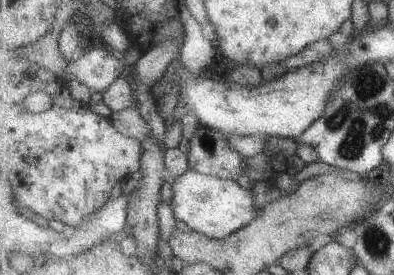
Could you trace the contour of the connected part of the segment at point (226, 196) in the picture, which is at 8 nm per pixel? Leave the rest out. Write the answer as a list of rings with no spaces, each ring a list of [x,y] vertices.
[[[191,168],[172,185],[174,195],[171,206],[175,218],[210,238],[226,240],[263,212],[263,208],[258,208],[258,200],[252,189],[244,188],[240,182],[232,179],[208,175]]]

